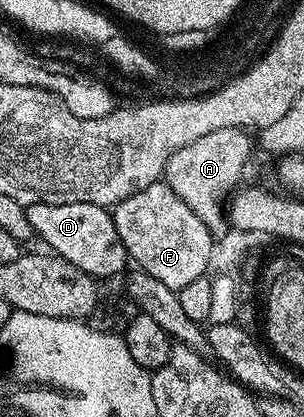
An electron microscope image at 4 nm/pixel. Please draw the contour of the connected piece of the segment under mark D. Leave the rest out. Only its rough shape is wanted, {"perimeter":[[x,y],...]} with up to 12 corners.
{"perimeter":[[25,206],[33,235],[97,280],[129,269],[105,207]]}

